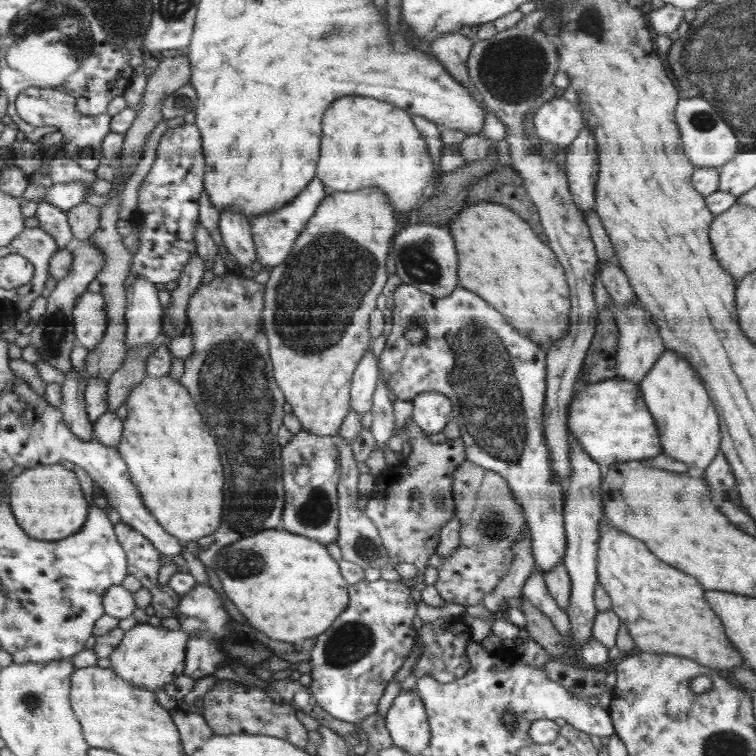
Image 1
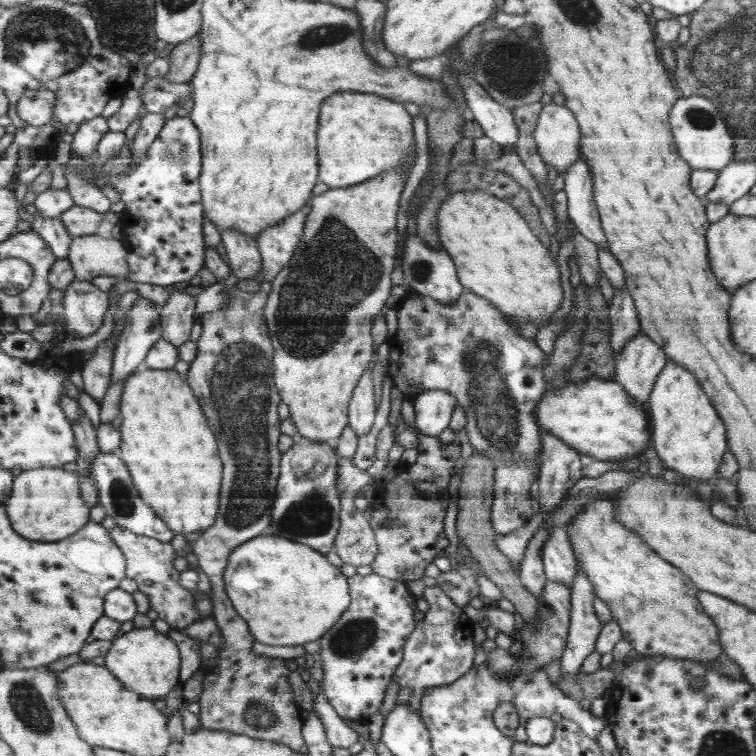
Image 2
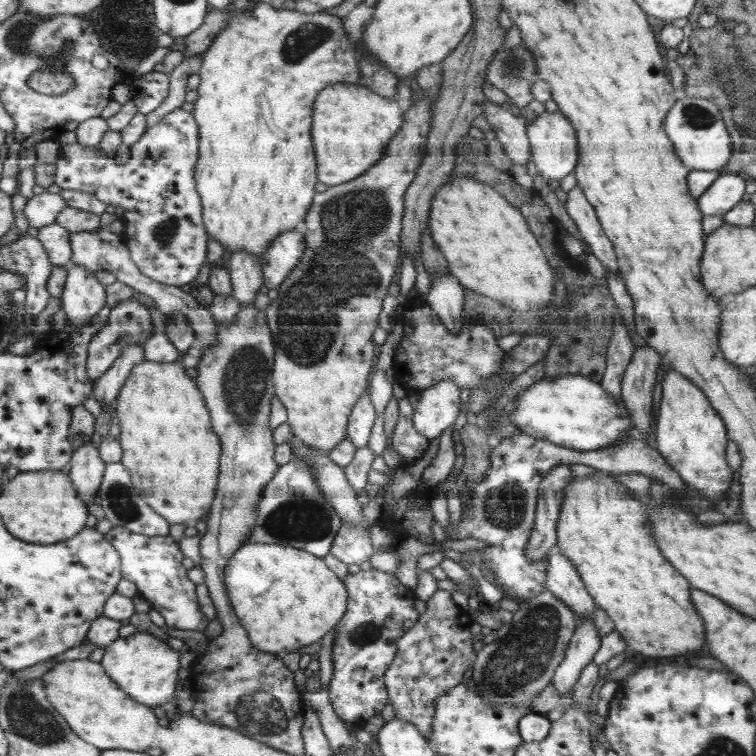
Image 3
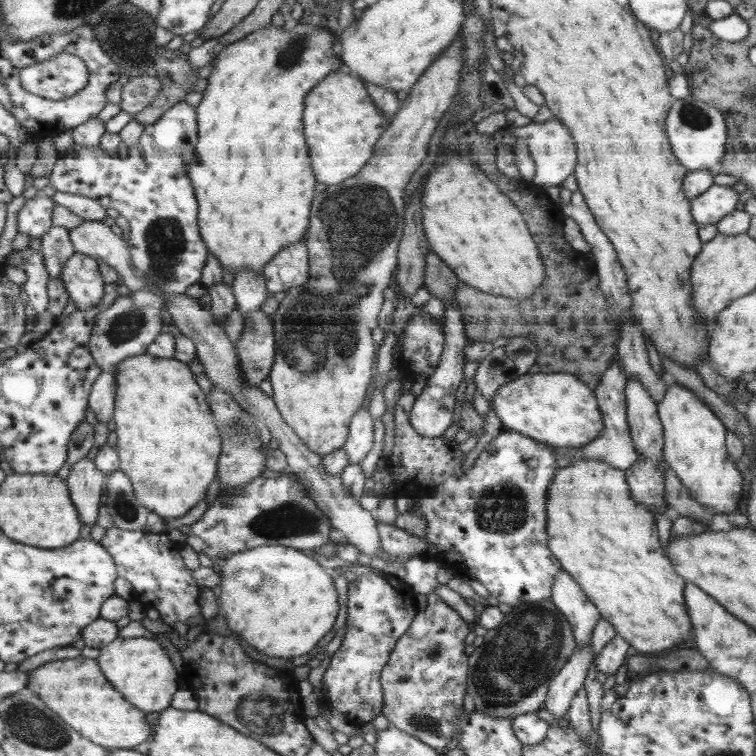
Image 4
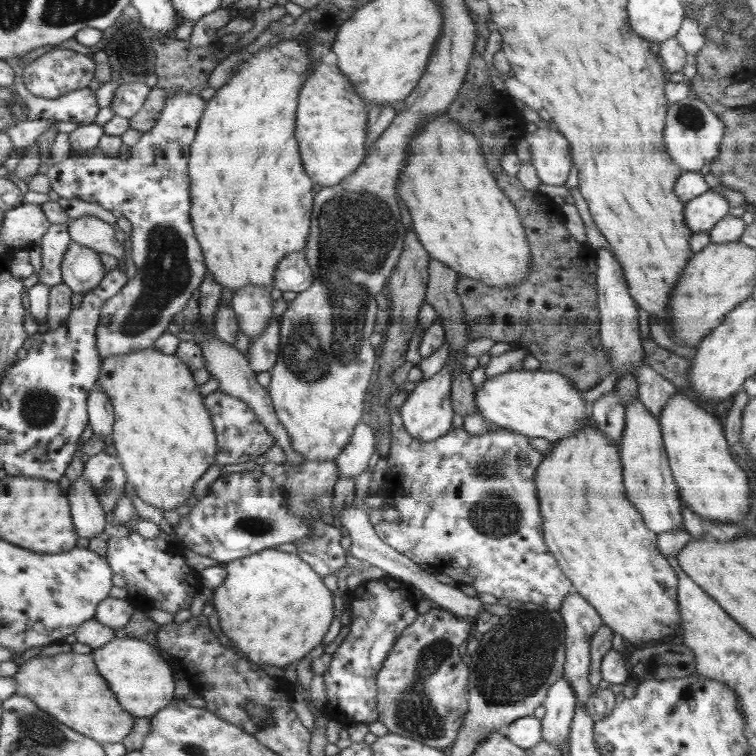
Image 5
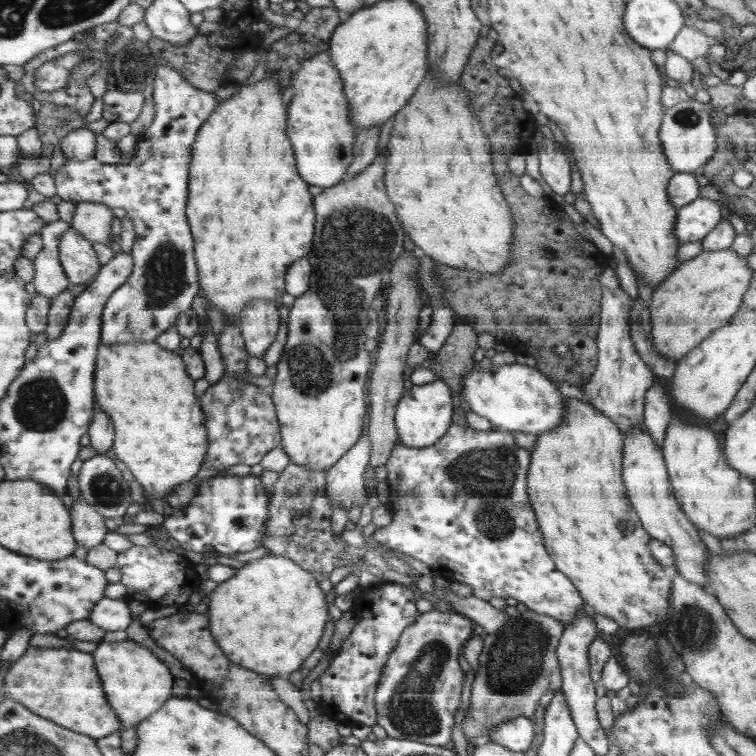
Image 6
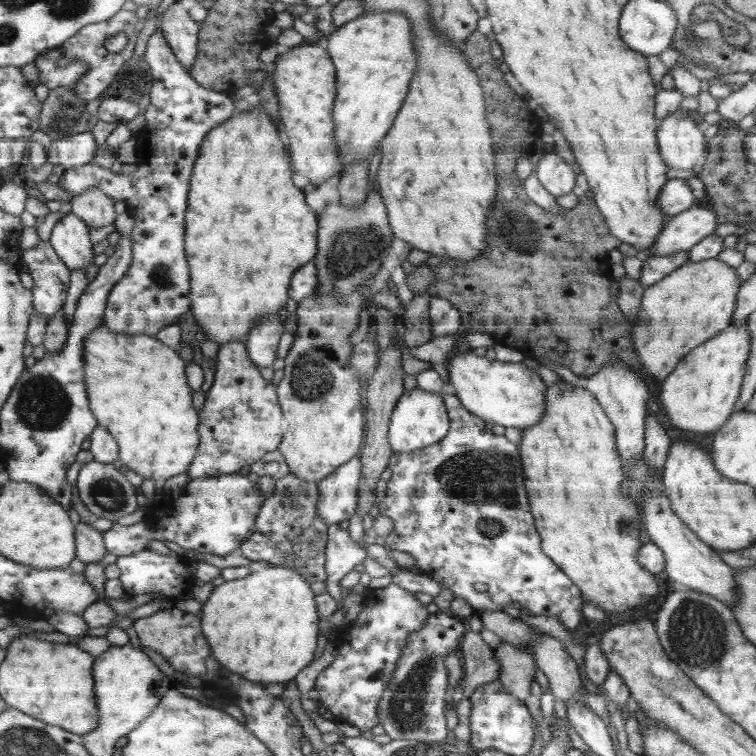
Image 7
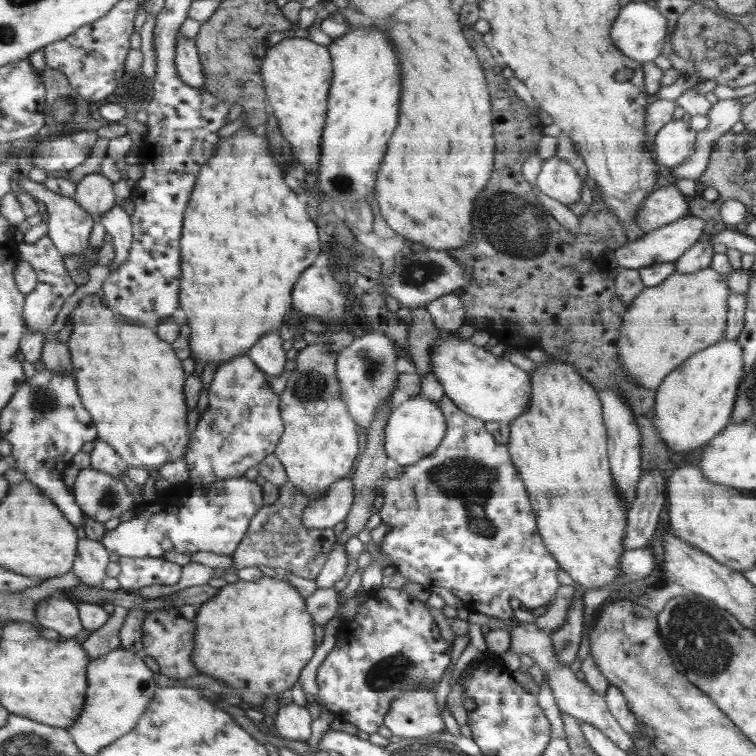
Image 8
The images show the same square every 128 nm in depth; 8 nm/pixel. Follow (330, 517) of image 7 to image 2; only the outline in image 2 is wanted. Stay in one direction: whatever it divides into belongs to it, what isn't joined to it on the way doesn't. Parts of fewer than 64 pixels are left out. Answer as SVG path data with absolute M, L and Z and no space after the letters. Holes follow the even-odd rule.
M366 370L358 379L349 402L348 424L359 437L372 429L377 411L375 396L372 370Z

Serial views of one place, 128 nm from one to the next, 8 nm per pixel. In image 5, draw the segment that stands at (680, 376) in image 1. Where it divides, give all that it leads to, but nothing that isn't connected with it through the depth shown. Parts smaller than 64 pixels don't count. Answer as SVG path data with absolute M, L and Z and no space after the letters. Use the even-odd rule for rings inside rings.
M684 391L674 393L664 405L659 422L664 434L665 450L672 468L673 478L680 488L680 499L694 513L722 523L737 523L750 510L750 488L744 470L728 454L728 444L720 422L706 410L684 396Z

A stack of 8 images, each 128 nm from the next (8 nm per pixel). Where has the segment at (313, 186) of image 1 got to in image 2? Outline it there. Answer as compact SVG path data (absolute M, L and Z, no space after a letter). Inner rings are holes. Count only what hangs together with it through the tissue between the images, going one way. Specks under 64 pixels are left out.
M310 201L306 202L296 214L258 233L257 244L261 248L264 281L272 282L290 261L303 235L310 206Z

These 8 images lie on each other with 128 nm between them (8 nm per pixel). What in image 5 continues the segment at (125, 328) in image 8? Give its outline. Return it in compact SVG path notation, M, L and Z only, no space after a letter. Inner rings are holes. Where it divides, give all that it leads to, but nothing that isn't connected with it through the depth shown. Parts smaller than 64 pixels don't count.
M151 347L150 349L131 351L128 354L120 354L119 356L110 356L110 358L102 360L98 386L102 387L102 391L104 391L110 397L110 401L112 401L113 415L115 418L113 431L111 432L113 444L114 448L116 448L120 465L123 467L126 475L129 488L136 491L135 494L138 495L140 500L151 503L152 506L161 508L163 511L174 510L178 508L178 506L182 506L184 500L188 500L188 498L192 496L194 484L200 480L200 476L202 476L212 464L216 464L214 458L214 456L216 456L216 431L214 431L210 413L208 413L208 409L206 409L206 405L204 404L203 395L198 391L199 386L193 371L175 354L164 354Z

